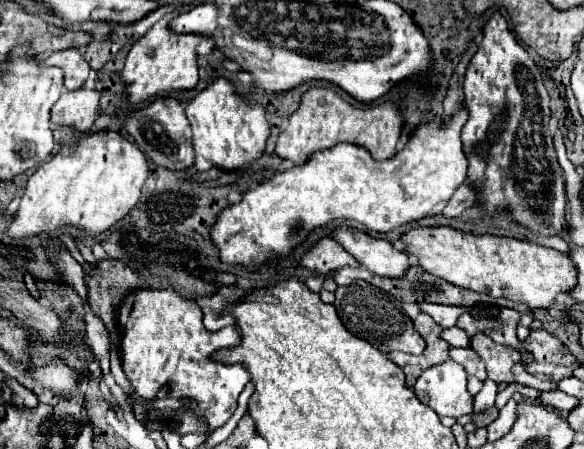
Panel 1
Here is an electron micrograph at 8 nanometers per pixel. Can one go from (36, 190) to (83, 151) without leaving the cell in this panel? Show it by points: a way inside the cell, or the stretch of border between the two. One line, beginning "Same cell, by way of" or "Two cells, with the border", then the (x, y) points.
Same cell, by way of (65, 166)

